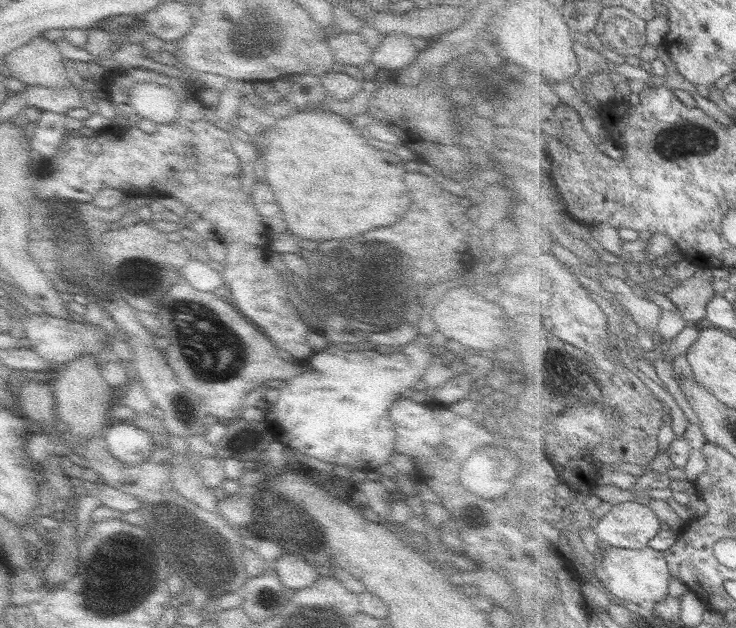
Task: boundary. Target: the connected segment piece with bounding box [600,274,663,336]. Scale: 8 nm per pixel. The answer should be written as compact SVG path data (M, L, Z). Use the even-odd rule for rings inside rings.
M600 276L600 283L614 295L618 300L628 308L628 312L634 316L634 321L642 330L647 330L650 335L654 335L655 330L659 328L662 320L663 309L648 297L638 296L634 292L634 286L620 280L614 276Z

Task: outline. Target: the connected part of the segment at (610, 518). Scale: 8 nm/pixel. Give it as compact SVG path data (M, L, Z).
M632 501L611 507L610 512L594 522L594 525L600 546L639 549L648 547L651 540L660 534L663 530L662 521L661 516L649 504Z

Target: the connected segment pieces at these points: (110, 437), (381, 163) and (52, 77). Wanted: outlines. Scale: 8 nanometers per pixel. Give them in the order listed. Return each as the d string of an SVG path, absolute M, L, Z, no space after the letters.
M135 422L108 427L104 434L109 451L126 466L142 464L153 453L153 438Z
M319 107L299 109L292 114L279 111L270 113L266 136L266 180L276 194L276 200L284 212L287 230L304 240L342 240L364 234L374 228L396 224L411 206L411 197L404 176L404 162L396 154L386 154L368 144L354 122Z
M44 35L9 52L5 56L4 67L10 71L10 76L28 87L45 86L55 89L71 85L60 49Z

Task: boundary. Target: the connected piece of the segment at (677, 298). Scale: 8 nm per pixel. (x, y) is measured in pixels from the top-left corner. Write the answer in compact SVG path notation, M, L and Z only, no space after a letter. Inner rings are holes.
M700 269L692 279L678 284L668 294L682 316L693 323L707 318L708 305L717 295L714 276L710 269Z

